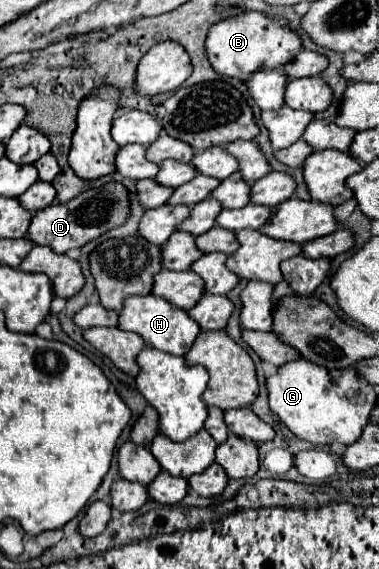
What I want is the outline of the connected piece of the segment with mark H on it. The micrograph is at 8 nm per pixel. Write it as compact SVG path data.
M144 295L144 297L126 297L122 311L118 315L118 329L122 331L134 331L138 333L146 345L182 357L190 351L196 335L200 333L198 325L190 321L188 313L182 309L174 309L166 299L154 297L154 295Z

